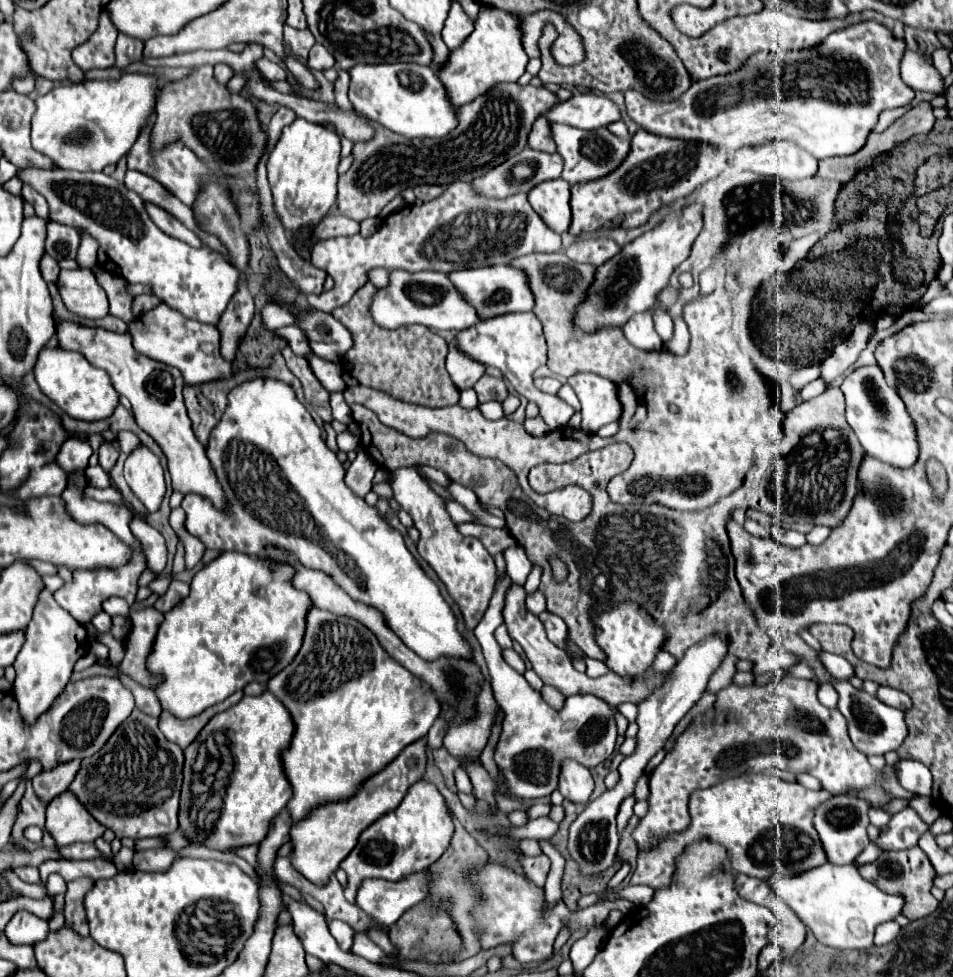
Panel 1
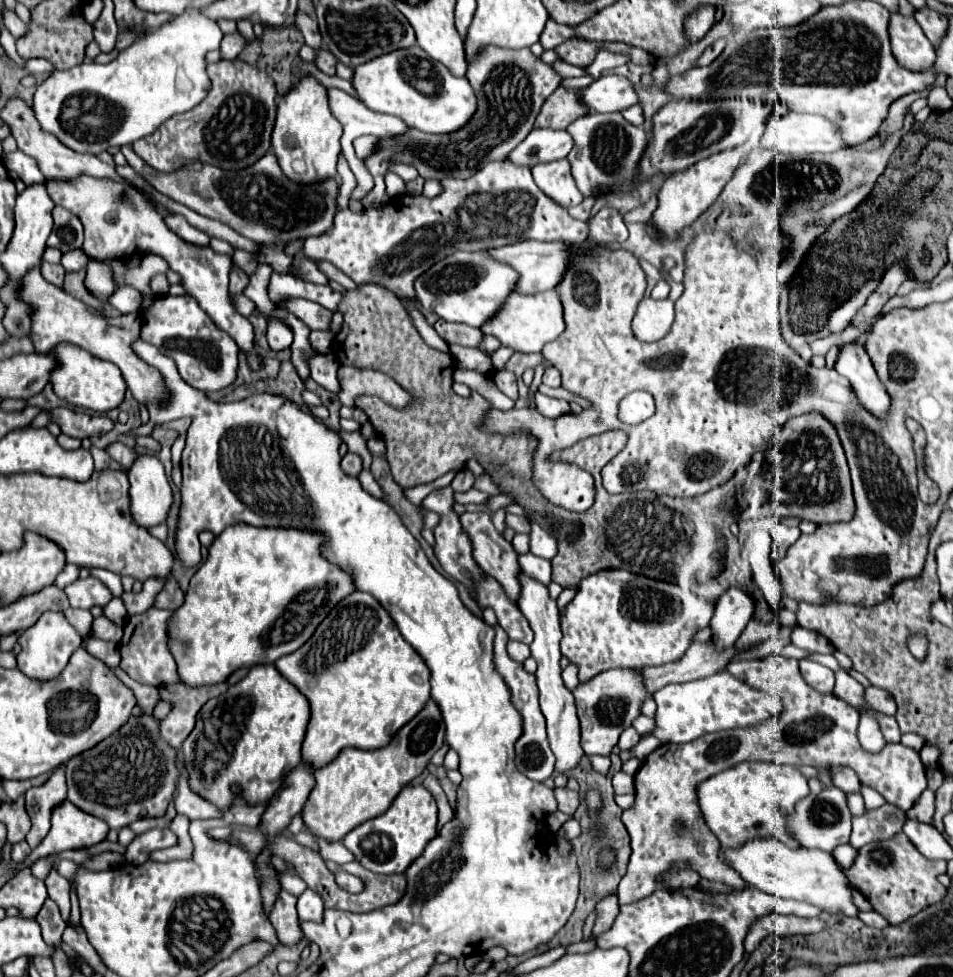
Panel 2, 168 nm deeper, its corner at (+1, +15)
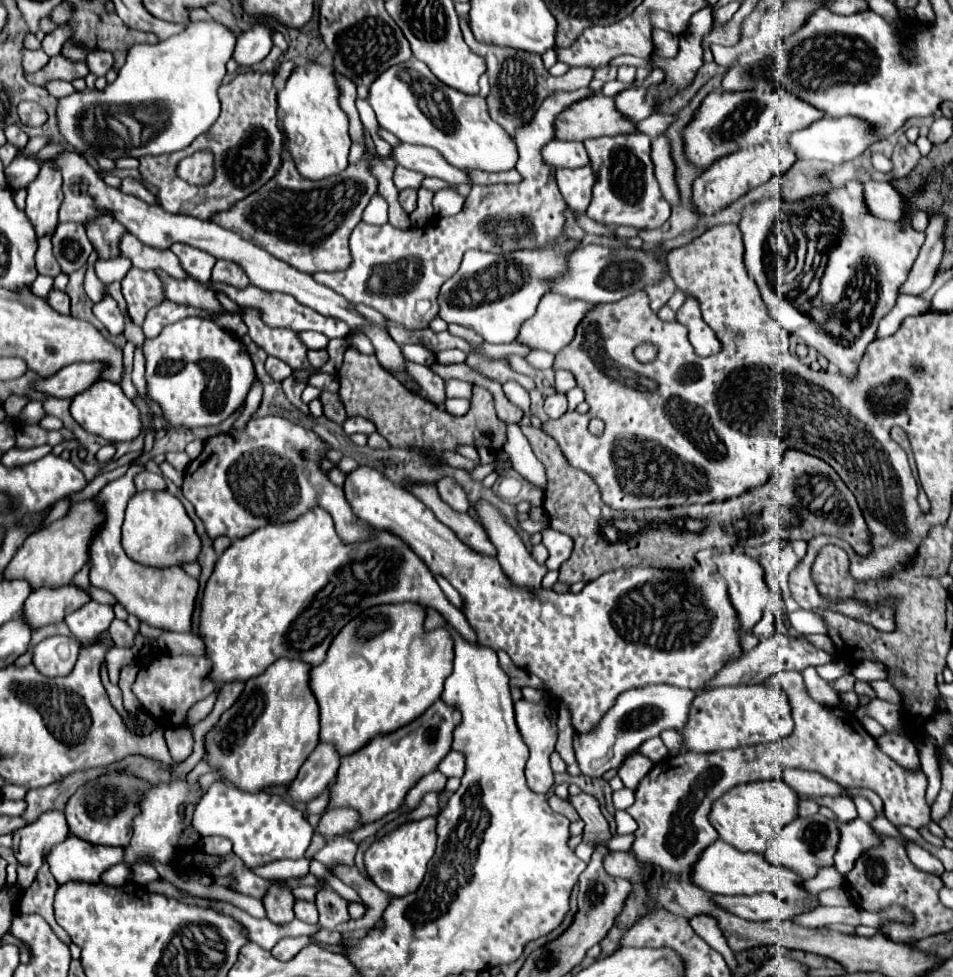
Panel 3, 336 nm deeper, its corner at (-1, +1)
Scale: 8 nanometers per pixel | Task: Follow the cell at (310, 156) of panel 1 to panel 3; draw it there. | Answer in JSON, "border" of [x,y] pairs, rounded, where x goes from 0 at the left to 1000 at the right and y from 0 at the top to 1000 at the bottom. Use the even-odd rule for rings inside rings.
{"border":[[[322,64],[322,67],[312,67],[307,77],[301,81],[299,89],[293,93],[293,110],[295,110],[295,132],[301,140],[301,157],[310,165],[312,175],[326,185],[341,183],[345,179],[358,177],[366,167],[366,150],[368,142],[364,138],[364,118],[358,114],[354,105],[354,89],[349,85],[349,69],[339,69],[335,64]]]}

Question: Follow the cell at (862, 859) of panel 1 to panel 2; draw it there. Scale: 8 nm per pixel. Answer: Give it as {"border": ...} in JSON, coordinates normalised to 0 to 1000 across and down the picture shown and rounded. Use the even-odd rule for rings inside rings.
{"border":[[[880,865],[880,869],[874,869],[872,875],[876,875],[876,881],[880,881],[882,889],[889,892],[893,887],[895,879],[899,877],[899,869],[895,869],[893,865]]]}

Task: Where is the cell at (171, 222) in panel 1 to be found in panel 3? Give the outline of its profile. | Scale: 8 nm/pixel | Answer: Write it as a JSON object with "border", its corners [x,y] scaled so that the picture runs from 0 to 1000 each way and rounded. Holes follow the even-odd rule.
{"border":[[[182,249],[179,257],[188,263],[190,273],[198,279],[198,284],[209,286],[211,290],[219,288],[221,275],[226,271],[226,263],[221,263],[211,255],[203,255],[200,251],[194,251],[194,249]]]}

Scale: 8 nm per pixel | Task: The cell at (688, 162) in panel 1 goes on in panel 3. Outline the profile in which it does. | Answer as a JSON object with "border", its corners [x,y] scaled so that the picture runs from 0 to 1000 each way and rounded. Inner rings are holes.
{"border":[[[748,93],[738,101],[727,122],[721,126],[733,130],[717,130],[715,134],[719,161],[723,169],[731,173],[740,173],[761,159],[767,159],[784,150],[801,148],[805,144],[813,144],[817,138],[822,136],[828,138],[832,134],[845,132],[849,130],[849,126],[861,120],[864,120],[861,114],[845,107],[845,103],[836,101],[834,97],[826,97],[826,93],[811,93],[794,101],[792,101],[792,93],[775,93],[775,95]]]}

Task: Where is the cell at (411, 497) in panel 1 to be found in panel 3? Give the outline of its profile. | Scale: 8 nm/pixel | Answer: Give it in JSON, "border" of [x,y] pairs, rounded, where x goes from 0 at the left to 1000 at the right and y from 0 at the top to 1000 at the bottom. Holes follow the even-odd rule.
{"border":[[[467,490],[467,492],[463,492],[463,494],[459,496],[459,503],[461,503],[461,509],[463,509],[473,521],[477,521],[477,523],[490,523],[490,519],[492,519],[490,507],[488,507],[488,503],[486,503],[480,494]]]}

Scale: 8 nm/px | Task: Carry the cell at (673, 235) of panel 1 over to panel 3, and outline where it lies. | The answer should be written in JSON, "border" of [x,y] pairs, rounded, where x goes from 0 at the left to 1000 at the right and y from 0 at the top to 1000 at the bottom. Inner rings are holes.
{"border":[[[817,144],[813,148],[801,148],[801,150],[788,150],[782,155],[773,155],[769,159],[763,159],[761,163],[754,163],[748,167],[744,173],[740,173],[729,185],[727,185],[727,210],[729,216],[736,220],[748,220],[763,210],[771,208],[775,202],[780,202],[784,195],[792,193],[794,189],[807,185],[813,179],[813,173],[817,171],[817,177],[824,177],[832,167],[834,167],[832,153],[824,146]]]}

